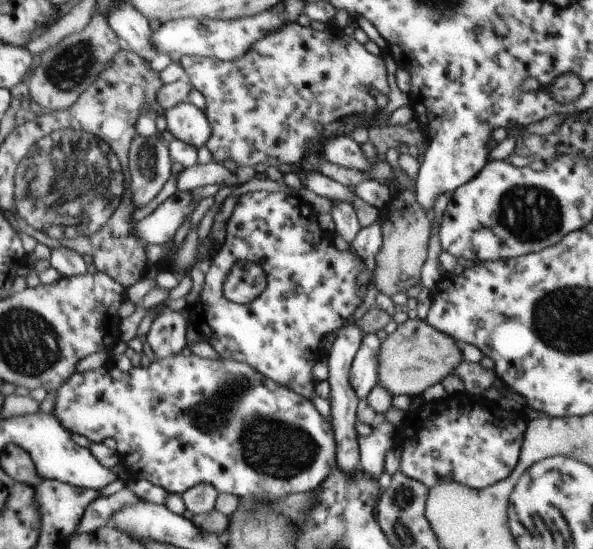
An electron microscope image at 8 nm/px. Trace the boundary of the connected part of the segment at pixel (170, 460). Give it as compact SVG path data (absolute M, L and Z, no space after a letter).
M179 353L164 359L158 359L148 367L133 367L129 372L122 371L115 364L111 370L102 366L97 370L75 372L73 376L56 392L56 403L53 414L62 422L71 433L84 435L91 443L105 442L113 438L117 444L117 451L122 458L121 463L127 463L130 478L143 478L162 487L169 493L183 494L196 484L214 484L220 493L236 494L241 501L250 501L255 495L271 496L273 499L284 499L295 492L313 491L336 468L337 443L334 440L334 429L330 421L323 417L314 407L313 401L301 396L287 386L279 386L277 381L266 377L262 372L255 370L250 364L235 359L211 360L191 354L183 356Z

